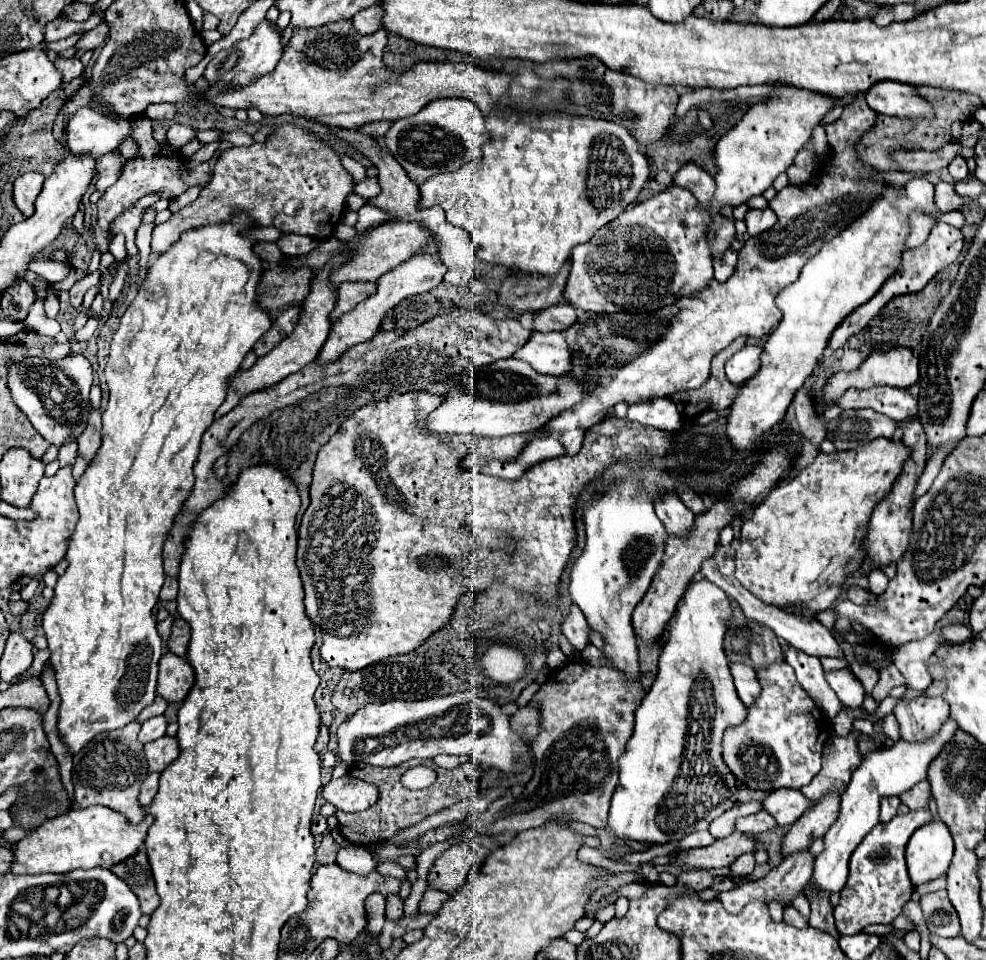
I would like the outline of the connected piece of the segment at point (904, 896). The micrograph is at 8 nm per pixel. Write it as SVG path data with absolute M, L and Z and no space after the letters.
M915 810L901 818L893 818L887 824L877 824L855 848L849 860L849 878L841 890L839 904L833 910L835 926L841 936L861 932L869 924L891 924L903 910L905 902L913 894L911 880L905 866L905 846L909 836L931 820L929 810Z

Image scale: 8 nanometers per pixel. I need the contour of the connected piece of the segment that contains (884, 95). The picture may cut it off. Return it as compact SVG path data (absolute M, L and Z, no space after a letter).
M879 82L879 86L871 86L871 90L867 90L865 96L867 96L867 104L877 114L933 120L931 102L917 96L913 86L901 82Z

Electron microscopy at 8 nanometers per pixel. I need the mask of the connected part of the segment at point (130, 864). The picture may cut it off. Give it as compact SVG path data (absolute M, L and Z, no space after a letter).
M141 850L135 860L129 858L127 862L121 862L111 868L121 880L125 880L131 890L135 890L143 914L153 914L159 906L159 896L155 892L155 878L151 874L151 866L147 860L147 854Z

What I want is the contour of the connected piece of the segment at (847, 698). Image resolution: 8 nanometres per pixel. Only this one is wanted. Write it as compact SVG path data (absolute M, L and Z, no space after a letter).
M849 668L831 670L825 674L825 680L833 688L833 692L839 696L843 706L861 708L861 704L865 700L865 690L863 690L863 684L859 682L859 678Z

